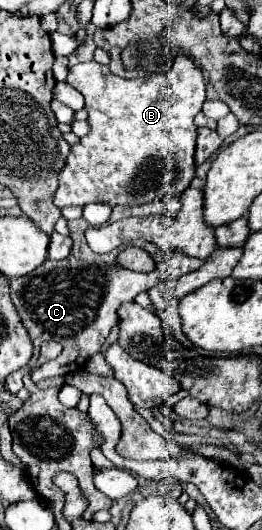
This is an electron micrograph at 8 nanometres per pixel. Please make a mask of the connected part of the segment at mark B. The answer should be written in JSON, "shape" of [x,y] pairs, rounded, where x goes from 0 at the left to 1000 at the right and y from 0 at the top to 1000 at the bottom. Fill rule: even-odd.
{"shape":[[[679,104],[634,138],[588,138],[550,149],[466,149],[435,142],[405,123],[366,115],[298,119],[267,126],[252,153],[298,168],[328,187],[336,236],[344,247],[321,255],[260,289],[252,315],[221,330],[221,360],[206,368],[214,391],[260,387],[336,387],[336,383],[412,383],[435,387],[542,387],[626,368],[664,372],[718,357],[740,338],[740,281],[748,281],[748,236],[740,221],[786,191],[779,145],[756,126]]]}

